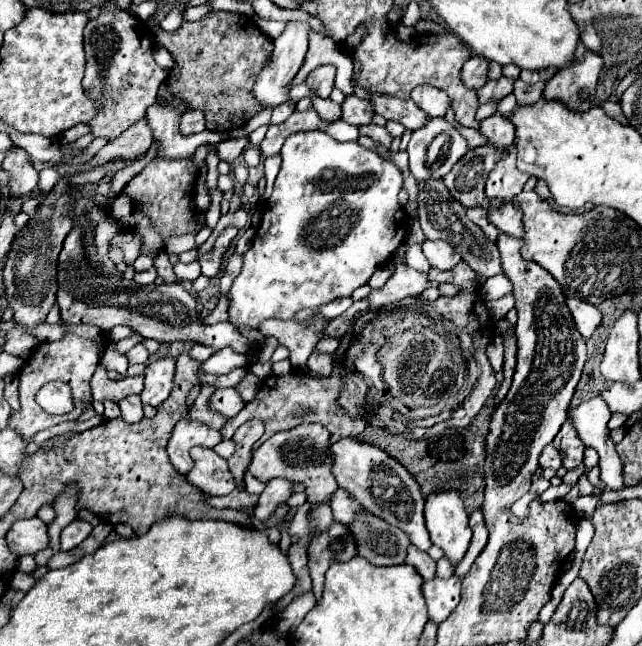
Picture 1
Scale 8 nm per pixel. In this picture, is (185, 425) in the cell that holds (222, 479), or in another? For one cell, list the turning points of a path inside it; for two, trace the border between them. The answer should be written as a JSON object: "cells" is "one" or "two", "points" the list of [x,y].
{"cells":"two","points":[[185,475],[189,472],[189,469],[191,469],[192,467],[190,450],[193,447],[205,446],[209,449],[213,449]]}

